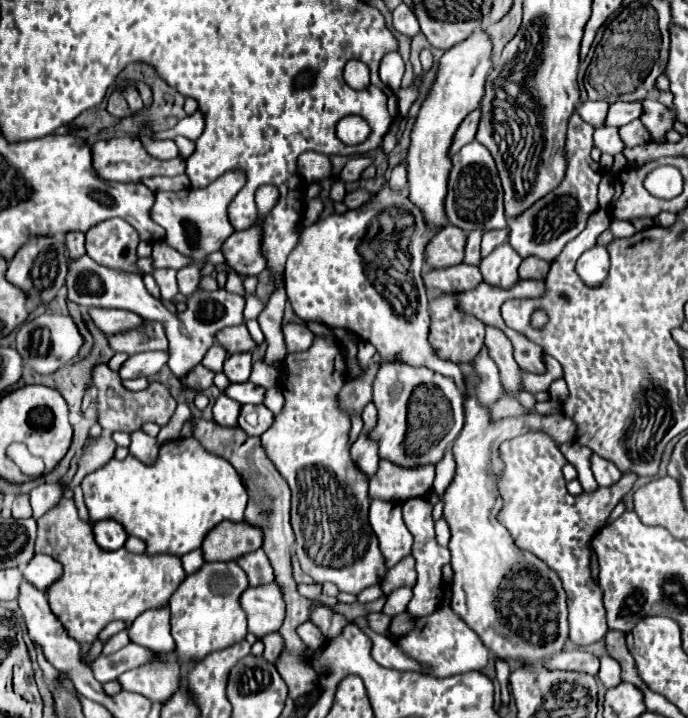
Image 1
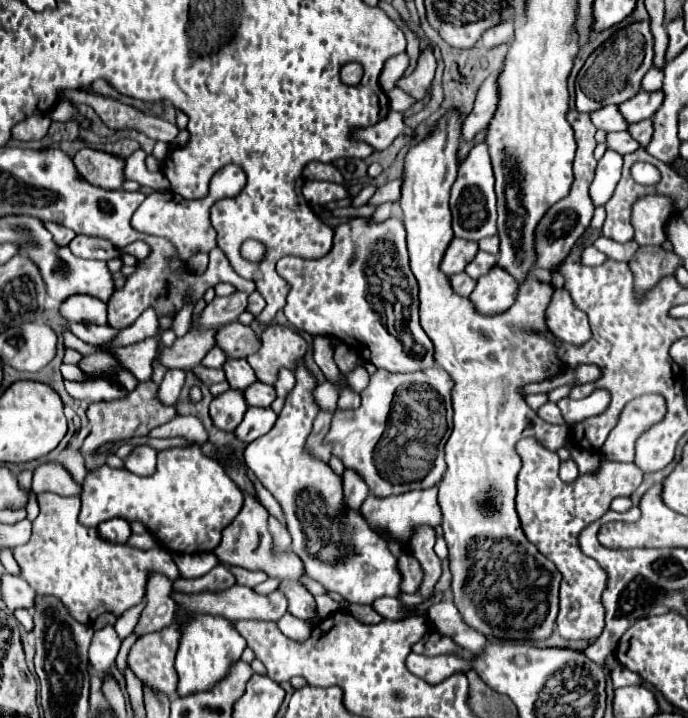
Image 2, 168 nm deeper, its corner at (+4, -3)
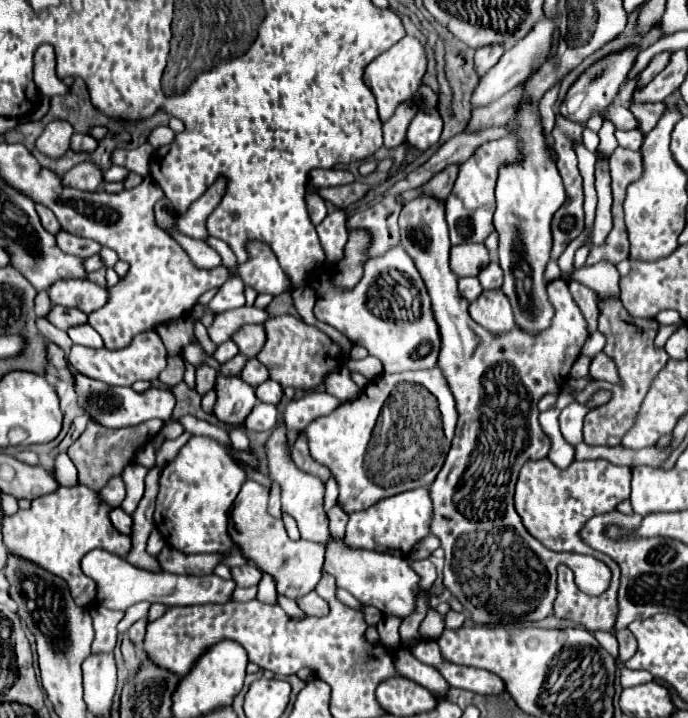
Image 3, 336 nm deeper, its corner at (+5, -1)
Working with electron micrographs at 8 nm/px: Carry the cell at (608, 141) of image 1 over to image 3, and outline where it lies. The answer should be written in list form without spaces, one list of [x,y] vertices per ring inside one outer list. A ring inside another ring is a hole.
[[[629,130],[629,132],[615,132],[615,138],[619,142],[621,148],[629,148],[629,150],[641,150],[643,146],[643,134],[639,130]]]

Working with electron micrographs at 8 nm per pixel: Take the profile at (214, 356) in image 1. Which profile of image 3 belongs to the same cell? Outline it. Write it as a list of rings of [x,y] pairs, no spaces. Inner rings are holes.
[[[227,340],[225,344],[221,344],[221,346],[213,352],[213,356],[211,356],[211,358],[215,358],[217,362],[221,362],[221,364],[223,364],[223,362],[231,360],[237,352],[239,352],[239,350],[237,350],[237,346],[235,346],[231,340]]]

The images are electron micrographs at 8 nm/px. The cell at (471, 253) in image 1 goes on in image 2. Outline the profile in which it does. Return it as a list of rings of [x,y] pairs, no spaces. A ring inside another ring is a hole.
[[[478,252],[478,256],[466,266],[466,274],[470,276],[470,278],[474,278],[474,280],[478,280],[480,276],[484,276],[484,274],[488,274],[488,270],[492,268],[492,266],[496,266],[496,256],[492,256],[492,254],[488,254],[488,252]]]

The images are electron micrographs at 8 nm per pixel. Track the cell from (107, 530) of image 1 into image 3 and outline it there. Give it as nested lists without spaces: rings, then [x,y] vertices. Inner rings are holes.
[[[113,508],[109,512],[109,518],[113,522],[113,526],[121,532],[121,534],[131,534],[131,526],[133,526],[133,520],[129,514],[125,514],[121,508]]]

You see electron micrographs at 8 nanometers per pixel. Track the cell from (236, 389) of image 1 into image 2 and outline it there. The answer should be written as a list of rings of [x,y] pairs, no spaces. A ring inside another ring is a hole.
[[[254,382],[252,386],[248,386],[244,390],[244,396],[248,400],[248,406],[262,406],[262,408],[268,408],[274,398],[276,398],[276,390],[274,386],[270,384],[264,384],[264,382]]]

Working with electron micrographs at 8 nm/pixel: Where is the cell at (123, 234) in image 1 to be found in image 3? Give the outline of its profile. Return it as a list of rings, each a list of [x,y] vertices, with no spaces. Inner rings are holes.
[[[61,230],[55,238],[57,238],[57,242],[59,242],[59,248],[61,248],[63,252],[67,252],[67,254],[73,254],[73,256],[89,258],[89,256],[99,254],[99,250],[101,250],[101,244],[97,244],[95,240],[81,238],[81,236],[69,234],[69,232],[65,232],[65,230]]]

